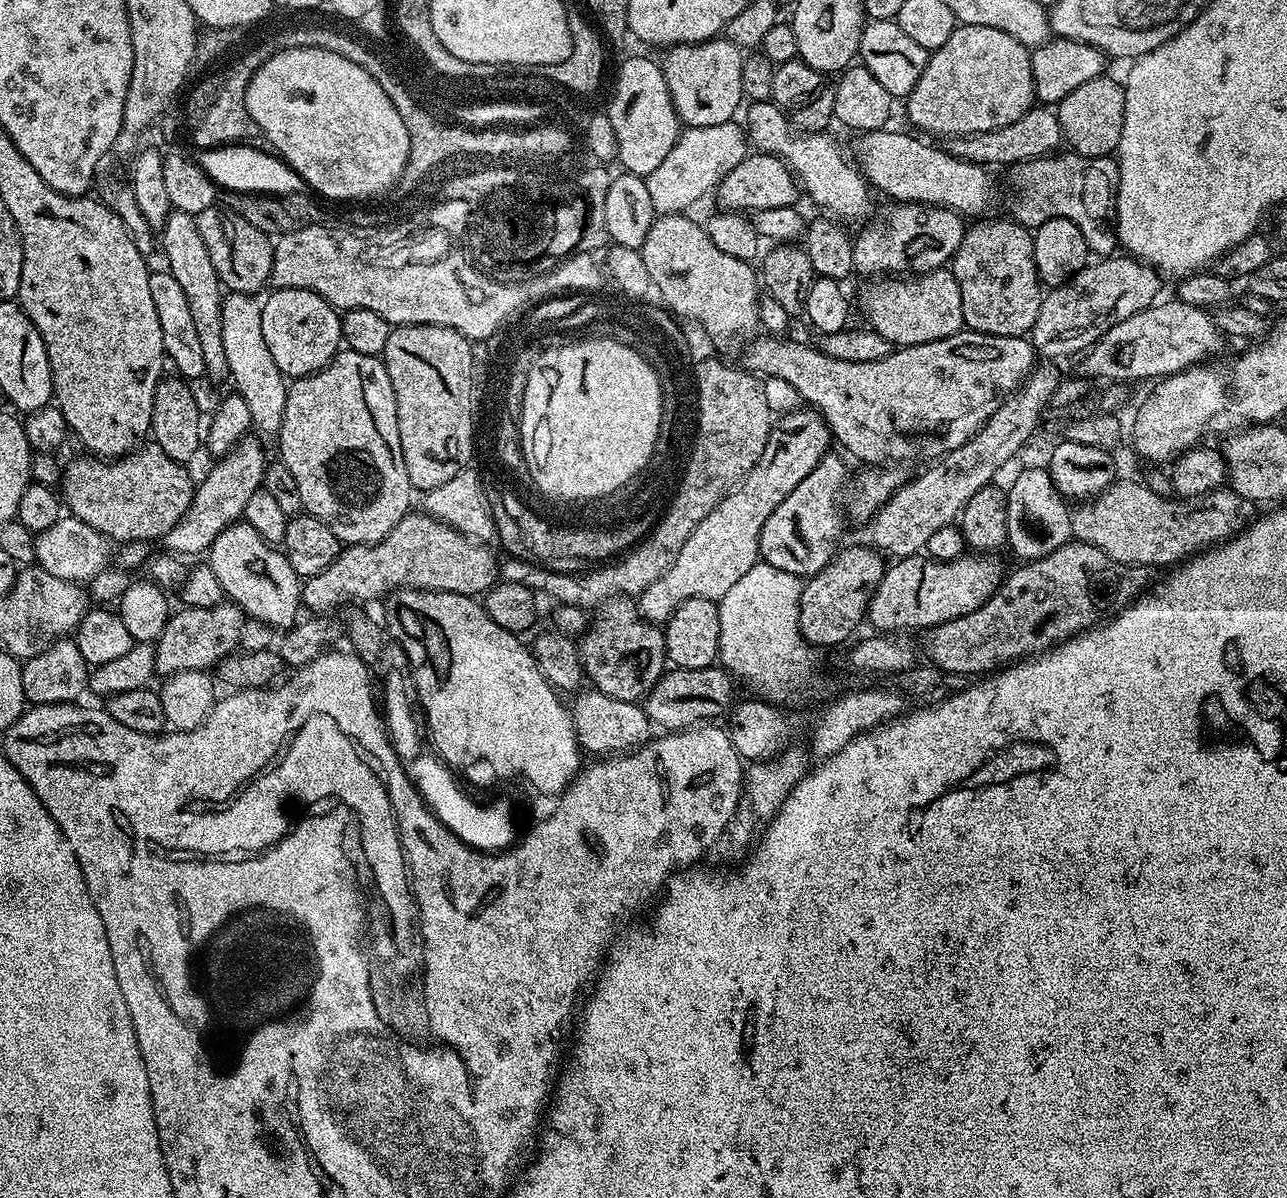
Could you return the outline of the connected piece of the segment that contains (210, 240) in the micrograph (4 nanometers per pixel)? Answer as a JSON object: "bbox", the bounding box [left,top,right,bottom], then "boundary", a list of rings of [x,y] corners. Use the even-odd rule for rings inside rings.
{"bbox":[195,206,276,293],"boundary":[[[224,206],[207,208],[195,217],[198,234],[202,234],[202,242],[210,253],[210,262],[214,262],[221,285],[228,292],[259,293],[259,288],[271,281],[274,271],[272,263],[276,256],[272,253],[273,237],[258,230],[258,226],[250,226],[246,218]]]}

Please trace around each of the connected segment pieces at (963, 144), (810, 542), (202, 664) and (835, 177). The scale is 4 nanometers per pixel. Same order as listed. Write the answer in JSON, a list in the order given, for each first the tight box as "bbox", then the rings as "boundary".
[{"bbox":[946,106,1062,166],"boundary":[[[1033,106],[1012,124],[985,132],[973,132],[971,136],[953,136],[947,141],[946,148],[959,160],[968,160],[971,164],[1011,166],[1023,160],[1051,156],[1061,147],[1059,144],[1062,144],[1062,137],[1055,111],[1048,106]]]},{"bbox":[760,456,849,578],"boundary":[[[824,456],[816,469],[806,474],[806,478],[802,478],[794,490],[790,490],[790,498],[786,498],[786,502],[782,502],[778,510],[770,514],[770,518],[766,518],[766,526],[762,526],[760,535],[760,560],[763,563],[778,570],[786,570],[788,574],[807,578],[818,574],[818,570],[832,561],[844,536],[846,512],[842,507],[842,497],[849,483],[845,457],[840,456]]]},{"bbox":[154,602,246,678],"boundary":[[[221,602],[205,608],[187,606],[173,611],[168,617],[162,634],[154,642],[156,671],[167,678],[185,670],[211,669],[223,656],[239,645],[240,631],[246,619],[244,610],[231,602]]]},{"bbox":[746,98,873,222],"boundary":[[[768,98],[757,99],[748,108],[746,136],[755,151],[769,152],[771,156],[780,157],[792,169],[799,187],[803,191],[805,188],[809,198],[818,207],[825,208],[828,211],[825,213],[831,219],[837,222],[867,221],[873,211],[873,193],[870,191],[870,185],[859,167],[844,157],[839,142],[830,135],[827,131],[816,133],[795,131],[785,109]]]}]

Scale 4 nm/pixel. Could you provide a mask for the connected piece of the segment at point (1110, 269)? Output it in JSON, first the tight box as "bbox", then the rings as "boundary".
{"bbox":[1030,254,1162,361],"boundary":[[[1126,254],[1105,257],[1085,265],[1082,271],[1076,272],[1067,282],[1043,293],[1038,318],[1034,318],[1030,333],[1037,357],[1041,361],[1064,360],[1067,356],[1076,355],[1079,357],[1088,351],[1106,330],[1132,317],[1134,313],[1151,307],[1159,299],[1160,280],[1162,281],[1161,275],[1153,266]]]}

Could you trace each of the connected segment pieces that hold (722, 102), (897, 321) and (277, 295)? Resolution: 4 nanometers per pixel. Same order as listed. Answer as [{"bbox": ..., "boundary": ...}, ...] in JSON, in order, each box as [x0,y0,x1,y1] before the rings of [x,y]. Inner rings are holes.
[{"bbox":[664,38,746,128],"boundary":[[[713,38],[701,44],[674,44],[665,52],[664,77],[681,125],[697,128],[729,123],[740,99],[746,96],[742,82],[745,53],[741,48],[727,38]]]},{"bbox":[867,267,964,346],"boundary":[[[947,267],[904,278],[880,278],[868,288],[867,323],[894,346],[934,342],[964,328],[962,294]],[[912,276],[912,277],[911,277]]]},{"bbox":[262,288,341,378],"boundary":[[[278,288],[262,304],[262,334],[278,370],[285,378],[311,376],[341,351],[341,313],[326,298],[305,288]]]}]

